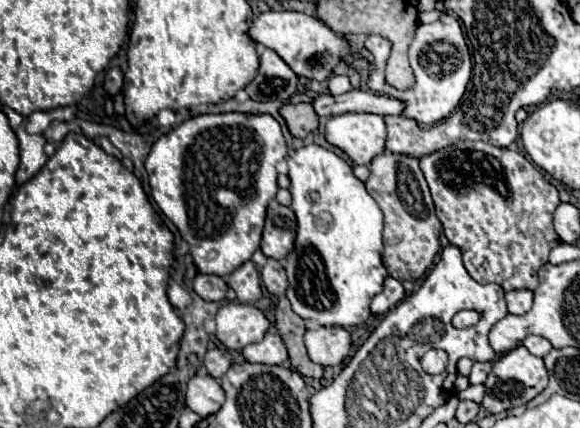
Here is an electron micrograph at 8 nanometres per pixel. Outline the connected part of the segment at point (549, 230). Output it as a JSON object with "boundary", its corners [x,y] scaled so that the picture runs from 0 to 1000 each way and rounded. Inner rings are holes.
{"boundary":[[[793,329],[769,348],[724,371],[724,395],[738,423],[752,502],[766,526],[766,549],[776,572],[797,586],[800,624],[824,661],[859,661],[869,680],[928,671],[928,629],[945,614],[948,586],[966,572],[966,554],[955,544],[952,502],[966,474],[962,442],[921,390],[900,357],[862,348],[831,329]]]}

